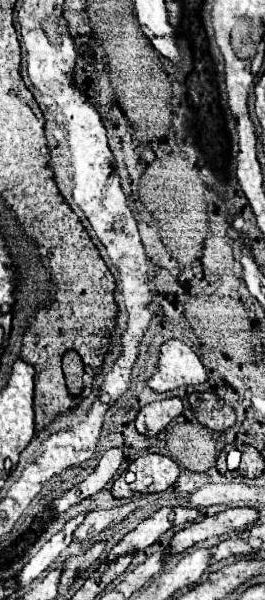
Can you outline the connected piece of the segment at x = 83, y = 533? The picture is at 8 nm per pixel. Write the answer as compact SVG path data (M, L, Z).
M129 501L127 505L119 505L119 507L111 507L111 509L95 509L95 511L85 515L85 525L79 525L75 529L75 537L79 541L83 541L83 539L95 539L103 529L113 527L113 523L119 523L135 507L137 507L135 501Z

